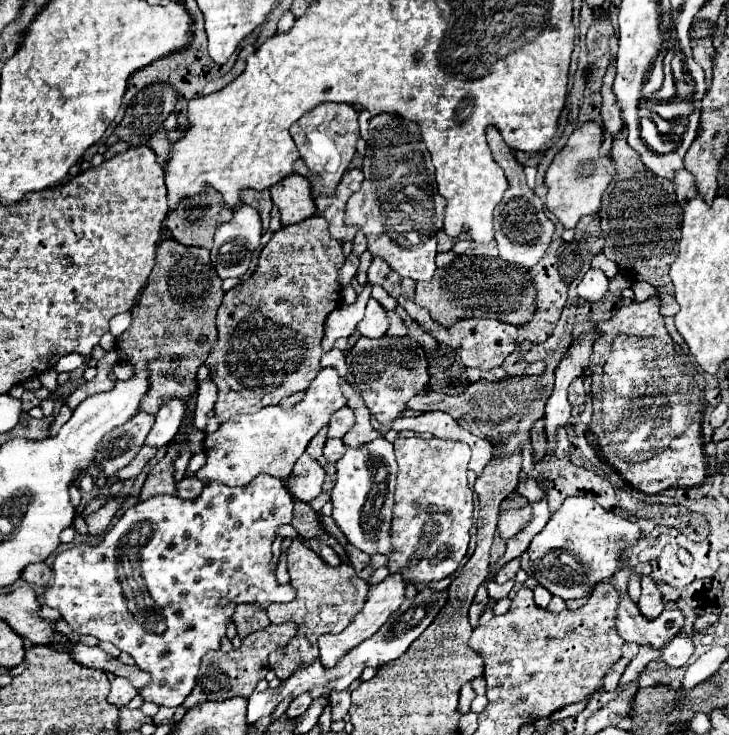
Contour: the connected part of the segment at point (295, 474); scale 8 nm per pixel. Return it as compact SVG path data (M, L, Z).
M303 454L291 474L283 480L287 492L303 502L311 502L321 494L321 486L325 480L325 470L317 464L317 460L311 460L311 456Z

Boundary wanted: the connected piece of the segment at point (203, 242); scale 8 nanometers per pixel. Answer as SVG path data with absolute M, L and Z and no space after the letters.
M207 188L207 192L183 198L175 210L167 214L165 228L171 236L185 246L213 246L215 230L233 218L233 208L223 202L215 188Z

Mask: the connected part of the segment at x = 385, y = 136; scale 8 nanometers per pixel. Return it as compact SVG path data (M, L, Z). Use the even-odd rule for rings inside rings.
M377 114L371 118L369 124L369 140L367 150L363 156L361 166L365 178L361 190L351 196L345 210L345 224L359 228L367 242L371 256L379 256L385 260L397 274L419 280L431 280L435 274L435 254L437 254L437 240L435 232L443 228L443 198L437 192L435 182L435 168L431 164L429 150L421 136L421 126L413 120L395 114Z

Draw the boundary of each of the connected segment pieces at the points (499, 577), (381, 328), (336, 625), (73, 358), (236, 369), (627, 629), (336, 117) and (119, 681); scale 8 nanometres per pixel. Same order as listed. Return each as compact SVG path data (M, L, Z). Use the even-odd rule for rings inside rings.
M513 558L513 560L509 560L507 564L503 564L499 568L499 572L495 574L495 582L505 584L507 580L511 580L517 574L517 570L519 570L519 558Z
M369 298L367 308L365 308L365 316L357 324L357 332L361 332L361 336L367 336L367 338L381 338L385 334L385 330L387 330L385 310L377 300Z
M291 538L291 546L287 550L287 564L289 564L289 576L291 586L295 590L295 598L291 602L283 604L269 604L267 616L271 622L295 622L297 634L289 640L285 648L271 652L268 657L269 667L275 670L279 680L285 680L285 676L291 674L299 664L307 664L315 660L317 654L317 638L323 634L339 634L343 632L349 622L361 612L367 596L367 582L359 578L351 564L339 564L329 566L323 562L321 556L317 556L309 546L305 546L303 538Z
M67 354L67 356L63 356L63 358L57 362L55 370L57 370L57 372L71 372L71 370L79 368L83 362L85 362L85 358L83 358L81 354Z
M313 214L311 218L277 230L261 250L253 276L225 294L223 304L217 310L219 342L205 362L211 372L211 380L219 388L219 398L213 408L219 424L243 414L259 412L265 406L279 404L283 398L307 388L307 384L321 372L319 358L323 354L323 326L329 312L335 310L341 300L337 272L343 264L345 256L341 254L341 242L333 240L327 232L327 222Z
M629 594L619 596L617 606L617 632L625 642L651 644L661 648L665 640L673 638L683 624L683 614L679 608L669 608L659 614L659 618L647 620L641 616L639 606L629 598Z
M323 102L305 116L301 116L299 122L291 126L291 136L299 148L299 154L303 162L309 168L309 182L313 196L329 196L335 192L335 186L341 182L341 176L345 174L359 140L359 126L357 126L357 112L353 106L337 104L337 102Z
M115 678L111 682L111 692L109 692L107 700L111 700L111 704L115 704L115 706L125 706L131 702L131 698L135 694L137 694L137 690L127 678Z

